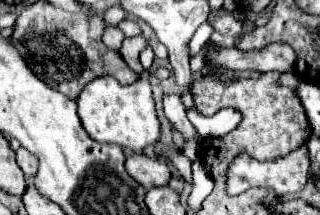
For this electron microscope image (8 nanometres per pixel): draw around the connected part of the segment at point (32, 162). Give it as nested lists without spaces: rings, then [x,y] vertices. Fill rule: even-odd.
[[[25,148],[17,150],[17,164],[21,166],[21,170],[25,172],[25,176],[29,180],[35,176],[35,172],[37,172],[37,158],[31,152],[27,152]]]

